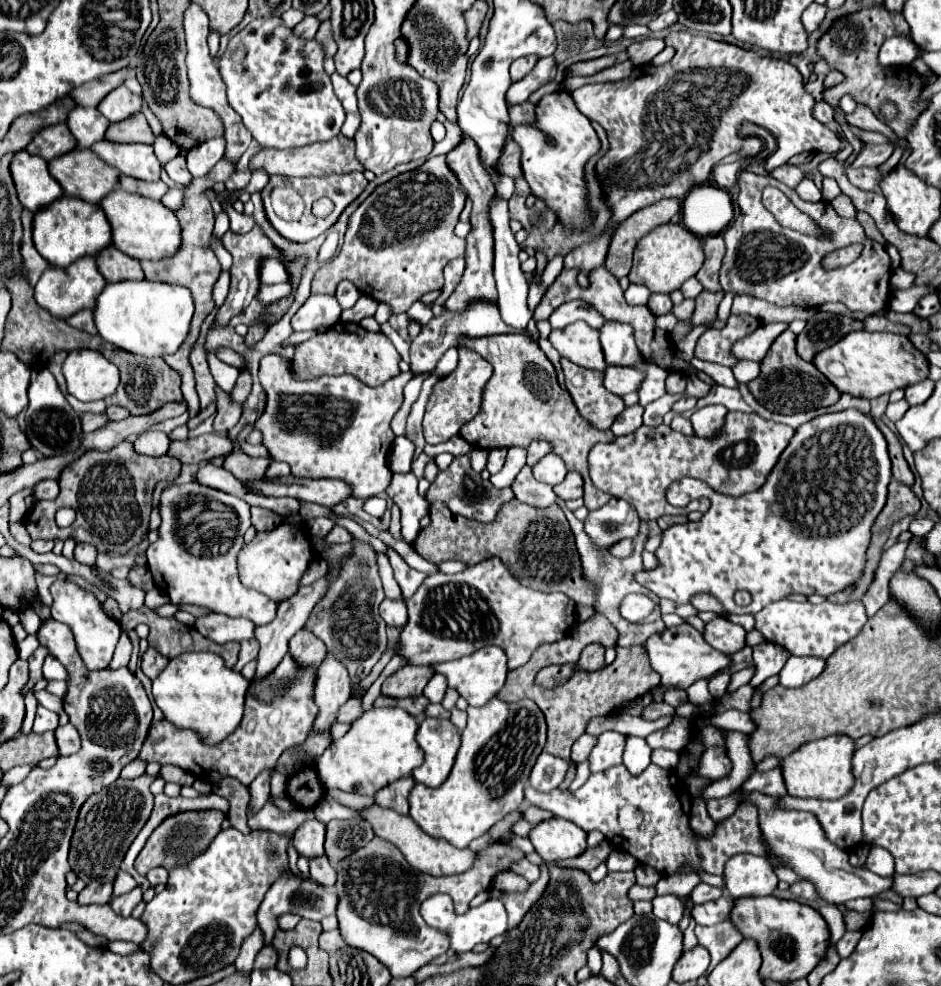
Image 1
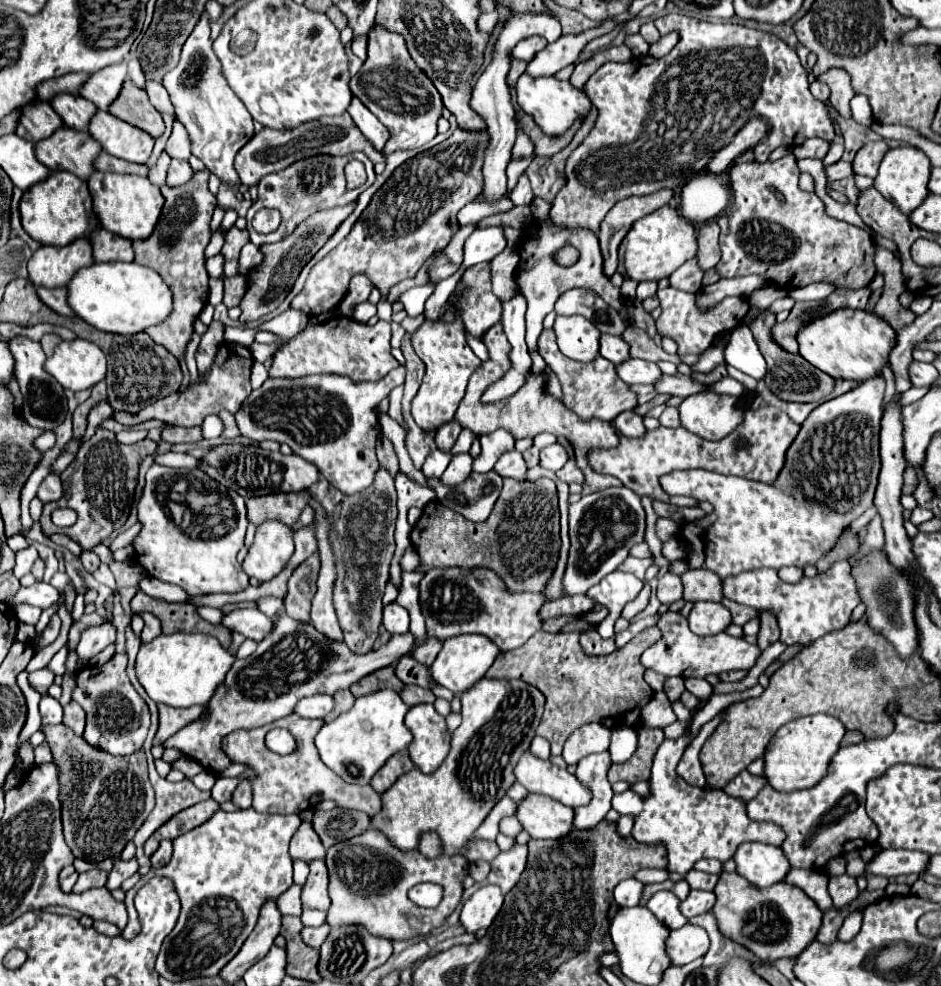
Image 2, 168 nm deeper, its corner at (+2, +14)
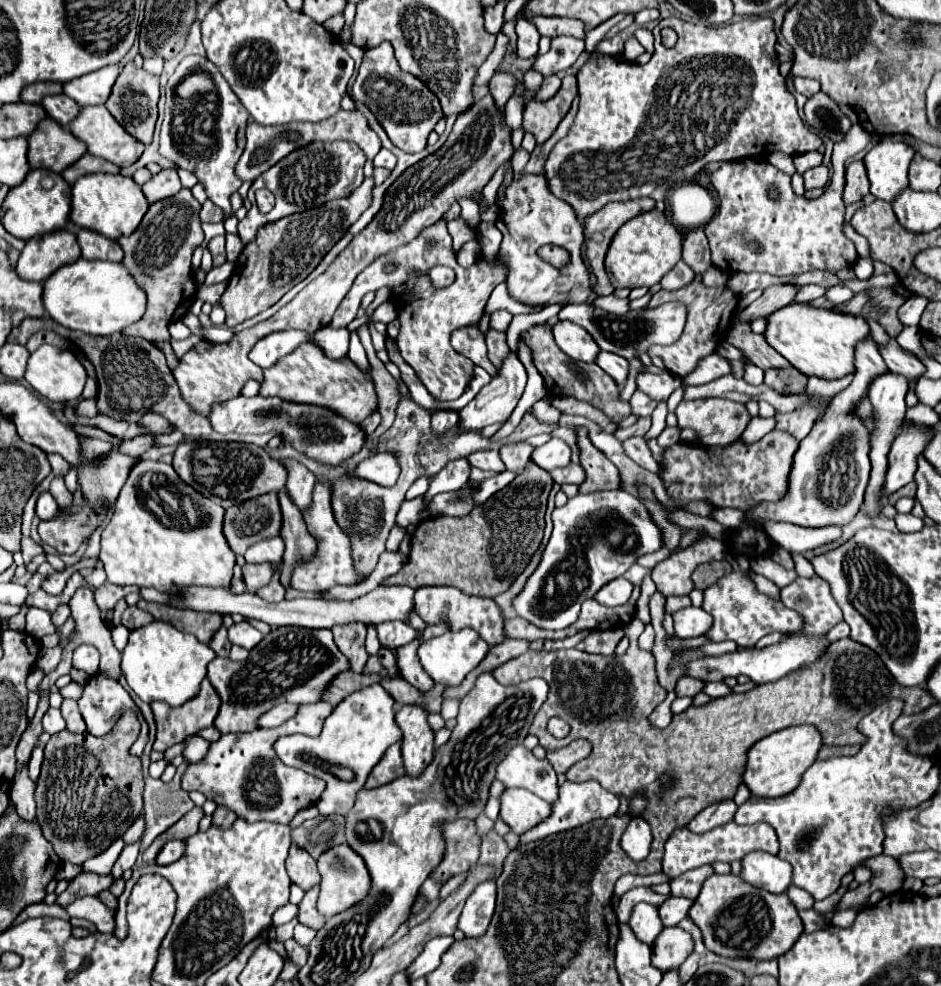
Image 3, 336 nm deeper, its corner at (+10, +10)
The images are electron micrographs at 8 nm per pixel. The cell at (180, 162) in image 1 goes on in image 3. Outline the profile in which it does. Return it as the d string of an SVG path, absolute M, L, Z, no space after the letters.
M162 169L158 175L154 175L148 183L142 185L142 191L150 203L172 197L180 189L182 189L182 183L178 179L176 169Z

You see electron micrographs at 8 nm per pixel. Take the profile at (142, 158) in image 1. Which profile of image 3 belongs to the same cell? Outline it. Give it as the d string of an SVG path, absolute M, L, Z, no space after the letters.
M104 105L82 107L78 117L70 123L70 131L74 137L78 137L80 141L84 141L88 145L88 153L102 157L106 161L112 161L118 167L130 167L144 153L144 145L138 139L130 137L130 133L126 133L126 129L122 129L122 125L110 115L110 111Z

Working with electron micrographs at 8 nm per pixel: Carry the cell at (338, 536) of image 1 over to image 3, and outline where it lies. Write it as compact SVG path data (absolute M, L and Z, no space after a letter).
M274 573L272 579L270 579L270 585L264 585L262 589L258 589L256 595L266 599L266 601L272 601L272 603L282 601L284 595L286 595L286 589L280 585L280 573Z

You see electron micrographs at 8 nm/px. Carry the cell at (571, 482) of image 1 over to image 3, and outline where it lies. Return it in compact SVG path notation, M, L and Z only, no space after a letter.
M570 463L570 465L566 465L566 467L560 467L560 469L554 469L552 473L552 479L556 481L556 483L574 483L574 485L580 485L582 481L584 481L584 471L582 471L582 467L578 465L578 463Z

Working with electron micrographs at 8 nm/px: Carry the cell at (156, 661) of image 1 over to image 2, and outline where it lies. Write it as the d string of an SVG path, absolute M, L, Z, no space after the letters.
M138 613L142 619L144 619L144 631L142 631L142 635L140 635L140 639L142 641L152 641L154 637L158 637L160 633L162 633L162 629L160 629L160 619L156 617L156 615L152 615L152 613Z

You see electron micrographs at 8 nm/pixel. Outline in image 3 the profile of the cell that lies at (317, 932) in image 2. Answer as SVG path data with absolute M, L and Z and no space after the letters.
M288 939L288 941L284 943L284 947L286 947L286 951L288 951L288 955L292 957L292 961L294 961L294 963L298 963L300 967L302 967L302 965L306 965L308 947L304 947L304 945L296 943L296 939Z

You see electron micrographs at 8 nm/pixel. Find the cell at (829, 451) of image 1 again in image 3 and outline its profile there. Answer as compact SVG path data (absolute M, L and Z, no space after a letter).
M872 339L862 341L856 347L856 373L854 381L852 375L846 375L844 379L838 381L826 381L812 377L814 383L808 385L810 397L822 397L830 401L836 393L836 397L830 401L828 409L824 411L822 417L814 413L814 409L798 409L798 413L776 413L776 427L788 431L794 435L800 445L798 451L794 453L794 465L790 469L790 485L786 491L786 497L782 501L762 501L754 505L754 509L744 513L744 521L736 531L730 531L726 543L730 551L736 551L740 557L754 559L768 555L772 551L774 543L770 535L766 533L766 521L784 521L792 525L802 525L802 527L826 527L826 525L844 525L854 519L858 513L862 501L864 501L864 489L868 485L868 475L870 475L870 459L868 459L868 439L870 431L862 421L854 417L854 409L862 397L866 397L866 389L874 377L880 377L886 373L886 363L882 361L882 355Z

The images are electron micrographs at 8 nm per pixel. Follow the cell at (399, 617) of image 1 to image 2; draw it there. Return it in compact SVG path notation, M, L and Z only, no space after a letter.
M392 603L392 605L384 607L382 625L386 627L386 631L390 635L404 635L404 633L408 633L408 623L410 623L410 617L408 617L406 609L402 609L398 603Z

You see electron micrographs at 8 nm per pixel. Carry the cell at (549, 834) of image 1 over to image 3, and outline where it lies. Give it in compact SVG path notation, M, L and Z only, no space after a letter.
M506 789L500 801L502 801L500 817L504 819L504 823L510 825L510 829L516 835L534 829L534 825L540 825L552 813L550 803L542 801L540 797L526 789Z

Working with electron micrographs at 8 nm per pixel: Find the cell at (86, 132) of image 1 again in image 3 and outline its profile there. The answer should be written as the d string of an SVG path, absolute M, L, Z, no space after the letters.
M52 95L46 97L46 101L42 101L42 107L46 109L48 117L58 121L62 127L68 127L70 121L74 121L74 117L80 113L80 107L76 101L72 101L66 95Z

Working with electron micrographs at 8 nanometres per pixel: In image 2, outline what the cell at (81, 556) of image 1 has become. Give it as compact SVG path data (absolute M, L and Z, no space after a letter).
M82 551L82 557L80 557L80 561L82 561L82 565L84 565L84 569L92 575L96 569L98 569L98 565L100 565L100 559L92 553L92 551Z

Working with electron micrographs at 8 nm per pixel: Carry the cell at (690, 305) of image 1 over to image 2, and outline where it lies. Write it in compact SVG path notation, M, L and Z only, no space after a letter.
M674 287L659 289L658 299L662 313L656 319L656 329L662 337L670 337L678 343L678 355L686 355L686 353L700 355L702 351L706 351L714 343L716 337L720 337L722 333L728 333L734 327L738 327L744 321L748 309L750 309L746 297L726 297L718 305L714 305L712 309L700 311L698 305L696 305L695 294L678 291Z

